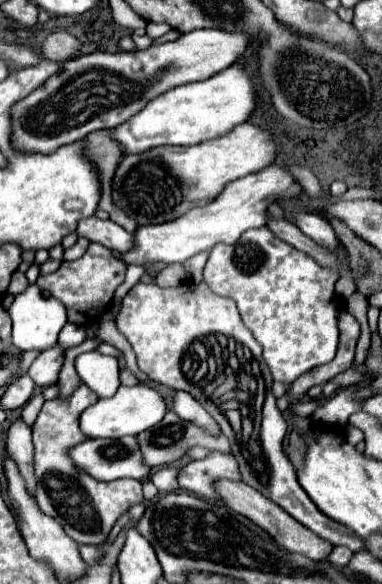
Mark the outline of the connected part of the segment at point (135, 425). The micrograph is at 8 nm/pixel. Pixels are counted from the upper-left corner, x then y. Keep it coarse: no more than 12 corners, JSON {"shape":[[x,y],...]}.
{"shape":[[142,383],[82,411],[88,439],[138,435],[166,403]]}

